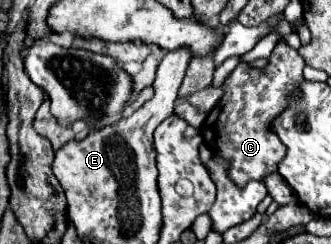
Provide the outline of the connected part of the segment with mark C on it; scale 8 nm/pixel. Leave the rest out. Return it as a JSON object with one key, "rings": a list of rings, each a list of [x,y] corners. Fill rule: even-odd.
{"rings":[[[279,40],[273,48],[267,66],[255,68],[247,62],[239,66],[221,84],[223,96],[217,106],[207,114],[201,134],[203,142],[227,162],[227,176],[235,186],[245,188],[251,180],[265,180],[265,176],[277,172],[277,164],[285,156],[285,144],[273,132],[273,120],[289,108],[293,96],[301,98],[297,88],[301,86],[305,60],[287,42]]]}

